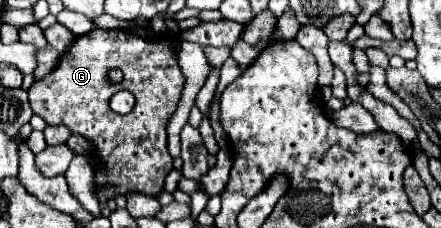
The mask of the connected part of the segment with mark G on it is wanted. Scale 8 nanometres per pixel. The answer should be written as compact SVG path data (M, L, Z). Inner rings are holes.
M93 29L75 39L69 51L65 51L57 63L57 67L47 73L43 79L35 81L29 89L29 103L35 115L45 119L47 125L65 125L71 133L79 133L93 141L95 145L95 185L99 193L99 201L107 201L109 197L127 195L131 191L141 191L145 195L159 195L163 191L163 181L167 173L173 169L173 159L167 153L167 117L175 111L179 101L179 93L183 89L183 75L175 61L175 41L145 41L135 37L123 29ZM121 69L123 83L111 85L107 83L107 71ZM127 89L135 95L135 107L127 115L117 115L109 109L109 99L113 93Z

